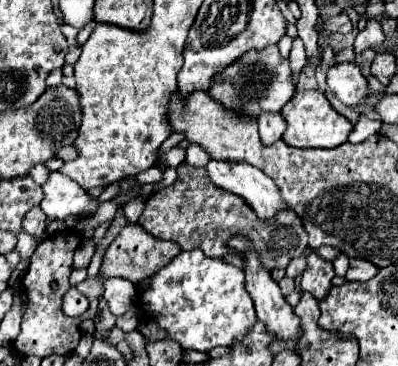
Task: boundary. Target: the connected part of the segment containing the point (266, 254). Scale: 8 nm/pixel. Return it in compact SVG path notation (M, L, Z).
M187 163L179 165L179 175L173 185L159 189L145 199L145 207L137 223L159 239L175 241L181 249L199 247L209 257L239 255L229 247L229 239L237 235L245 237L253 243L267 271L287 269L293 257L301 257L307 251L307 233L301 219L291 209L277 211L271 219L259 219L241 197L215 187L203 167L191 167Z

